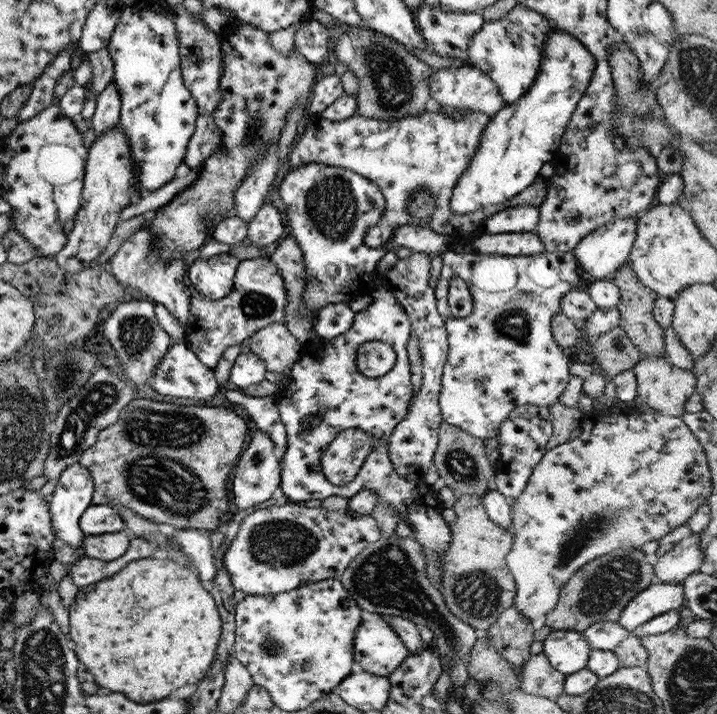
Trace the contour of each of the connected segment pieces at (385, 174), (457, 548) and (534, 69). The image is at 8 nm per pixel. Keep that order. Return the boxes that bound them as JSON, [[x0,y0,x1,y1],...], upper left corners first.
[[286,109,548,252],[440,494,517,631],[468,6,553,105]]

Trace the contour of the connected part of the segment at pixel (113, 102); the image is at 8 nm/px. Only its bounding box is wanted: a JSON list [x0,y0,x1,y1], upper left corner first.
[92,83,122,136]

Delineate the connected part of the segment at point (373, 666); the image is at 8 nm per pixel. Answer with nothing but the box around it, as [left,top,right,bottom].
[354,615,410,677]

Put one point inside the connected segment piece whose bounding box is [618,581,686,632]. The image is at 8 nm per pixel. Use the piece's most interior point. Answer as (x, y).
(659, 598)

